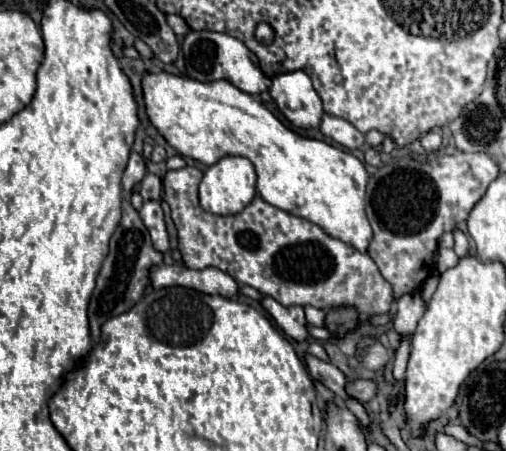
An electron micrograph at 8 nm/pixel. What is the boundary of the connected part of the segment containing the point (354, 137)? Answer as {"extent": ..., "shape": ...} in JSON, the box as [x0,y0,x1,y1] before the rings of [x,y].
{"extent":[319,113,365,149],"shape":[[[325,113],[319,129],[325,137],[333,139],[335,143],[339,143],[347,149],[359,149],[365,143],[365,135],[359,133],[347,119],[341,119],[341,117],[333,117],[333,115]]]}

